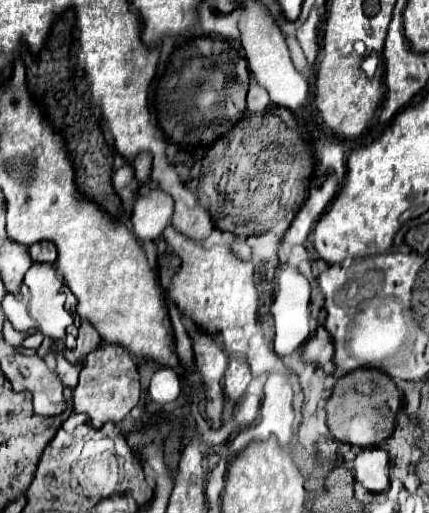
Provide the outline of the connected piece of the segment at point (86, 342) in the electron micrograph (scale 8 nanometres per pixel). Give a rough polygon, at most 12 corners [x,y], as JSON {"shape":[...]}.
{"shape":[[83,320],[69,362],[81,362],[101,346],[97,330]]}

